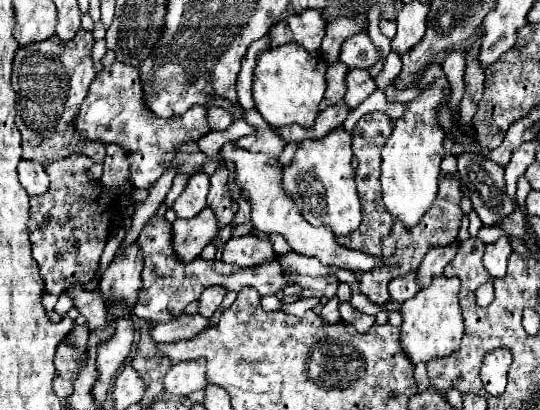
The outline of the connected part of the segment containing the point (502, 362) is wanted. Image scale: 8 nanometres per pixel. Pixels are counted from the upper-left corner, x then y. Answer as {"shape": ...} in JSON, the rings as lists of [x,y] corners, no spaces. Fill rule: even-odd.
{"shape":[[[496,348],[488,352],[482,364],[482,382],[488,394],[502,394],[506,388],[506,374],[512,364],[512,354],[508,348]]]}

